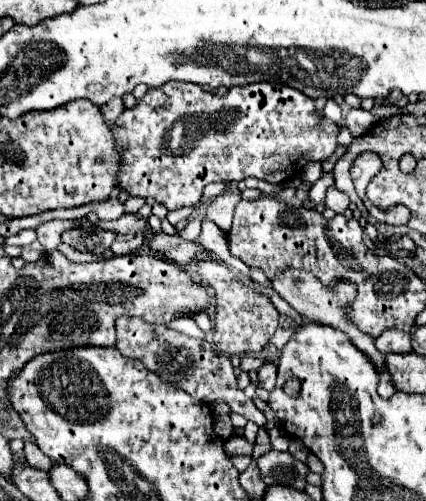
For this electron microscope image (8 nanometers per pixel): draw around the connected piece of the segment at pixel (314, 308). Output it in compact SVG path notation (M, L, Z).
M286 270L280 276L276 276L272 280L272 284L274 284L274 290L310 322L330 326L330 328L344 332L350 338L350 342L356 348L360 348L360 352L374 364L378 374L386 374L384 372L384 354L374 346L374 338L360 332L360 328L356 328L356 324L352 324L352 320L348 318L348 304L352 304L352 300L356 298L356 284L352 284L348 280L338 280L336 284L326 286L320 280L316 280L316 276L312 276L310 272L304 272L304 270Z

